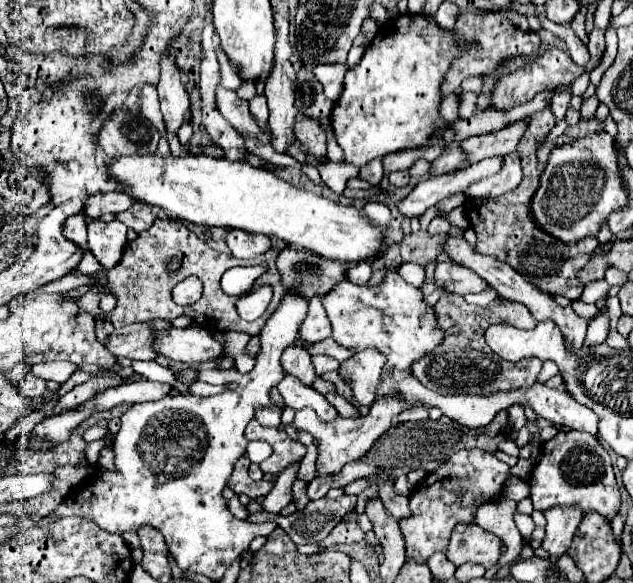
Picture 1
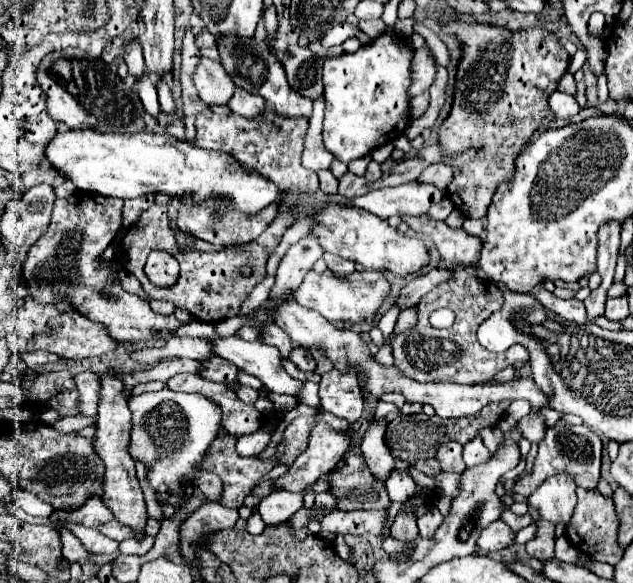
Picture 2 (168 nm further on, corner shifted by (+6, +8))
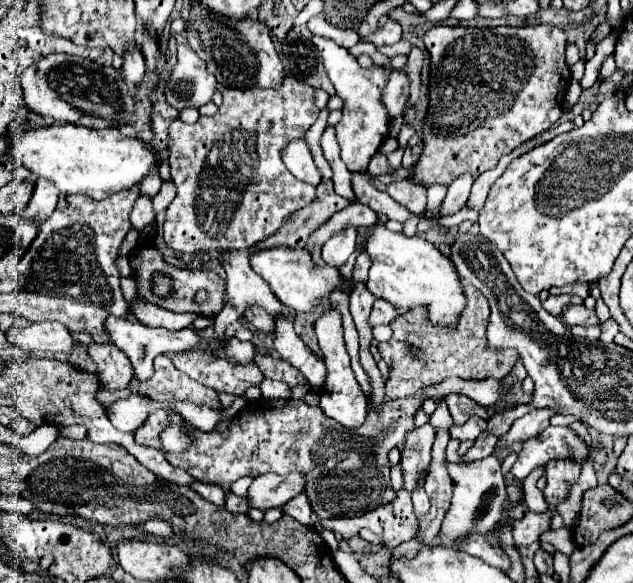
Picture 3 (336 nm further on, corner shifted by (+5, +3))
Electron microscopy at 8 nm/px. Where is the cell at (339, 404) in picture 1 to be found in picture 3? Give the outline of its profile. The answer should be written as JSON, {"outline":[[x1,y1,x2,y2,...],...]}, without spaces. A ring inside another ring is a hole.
{"outline":[[267,378,261,382,261,392,263,392,263,398,289,398,291,396,291,390,287,384,267,380]]}

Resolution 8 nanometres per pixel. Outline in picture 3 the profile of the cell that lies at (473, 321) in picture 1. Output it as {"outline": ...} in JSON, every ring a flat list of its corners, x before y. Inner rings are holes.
{"outline":[[471,284,465,286,467,308,463,310,455,328,431,328,429,320,423,316,423,308,415,308,411,312,399,314,391,322,393,336,389,342,379,344,381,358,389,364,391,378,387,382,387,398,403,398,419,392,431,384,439,384,449,376,465,378,465,380,483,380,483,378,505,378,519,354,515,350,495,350,485,346,485,332,489,324,490,306,487,298,475,290]]}

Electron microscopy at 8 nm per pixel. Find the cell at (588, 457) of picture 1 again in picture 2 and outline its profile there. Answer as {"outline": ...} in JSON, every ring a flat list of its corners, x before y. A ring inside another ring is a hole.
{"outline":[[558,421,554,427,548,427,542,443,538,443,538,455,536,455,532,473,520,479,512,487,512,491,524,497,530,497,542,485,542,481,546,481,550,475,560,475,560,473,570,475,578,487,594,491,600,481,600,461,602,461,600,451,602,451,600,437,592,429,584,425,566,425]]}

